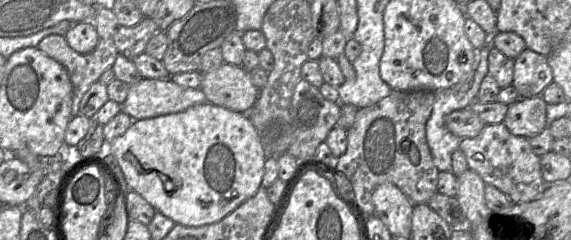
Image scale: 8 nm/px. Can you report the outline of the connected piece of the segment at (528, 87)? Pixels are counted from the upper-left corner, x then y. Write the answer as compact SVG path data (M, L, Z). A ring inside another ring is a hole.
M526 48L514 59L512 85L518 91L520 98L541 95L552 82L552 69L547 56Z

